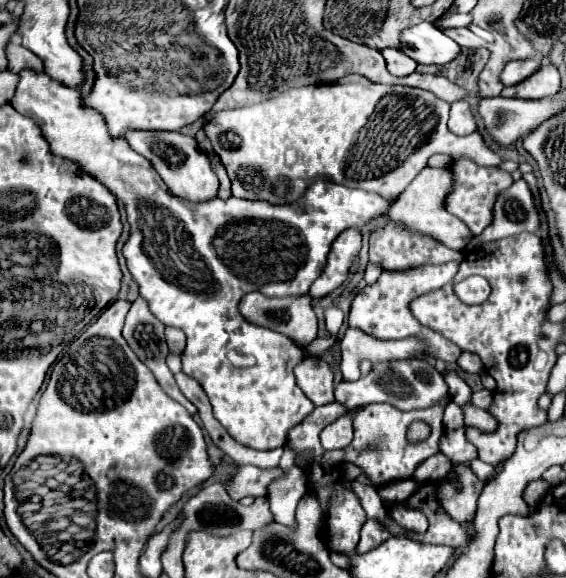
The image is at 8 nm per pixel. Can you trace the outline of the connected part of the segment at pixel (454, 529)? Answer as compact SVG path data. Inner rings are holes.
M436 505L436 511L430 513L428 519L430 519L430 527L424 535L406 535L406 537L420 543L434 543L434 545L450 545L450 547L464 545L466 541L464 527L452 517L448 517L440 505Z

